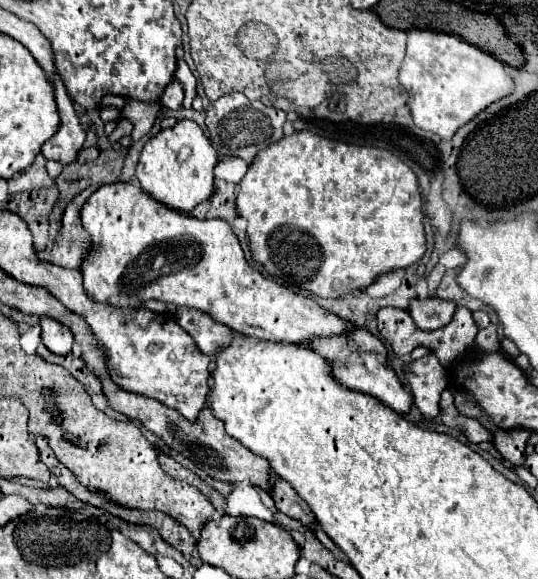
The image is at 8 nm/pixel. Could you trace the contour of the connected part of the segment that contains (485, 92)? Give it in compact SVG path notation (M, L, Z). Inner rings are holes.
M413 29L407 33L407 53L399 71L399 83L403 85L403 89L409 95L409 109L411 109L411 117L415 121L415 125L423 131L435 133L443 139L451 139L457 129L461 129L465 123L469 123L469 119L473 119L473 115L479 115L481 111L485 111L485 107L489 107L489 103L495 103L507 95L513 93L513 79L507 71L507 67L497 61L495 57L483 53L481 49L469 45L467 41L441 33L441 31L421 31L421 29Z

